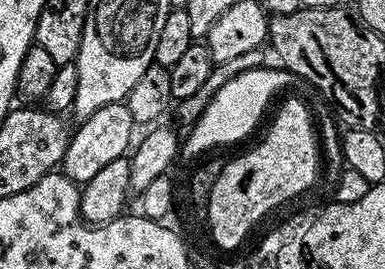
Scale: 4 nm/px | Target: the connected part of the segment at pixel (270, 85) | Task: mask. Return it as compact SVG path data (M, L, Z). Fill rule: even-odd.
M261 66L246 70L230 82L226 82L226 86L222 86L222 90L214 94L210 106L206 106L206 110L196 119L196 123L187 129L188 137L185 140L183 137L182 140L183 155L185 152L188 156L203 157L212 152L211 148L216 148L219 144L236 144L239 140L246 139L255 130L256 123L263 118L264 111L267 110L268 103L275 98L276 92L282 91L294 80L292 73L283 67L268 67Z

